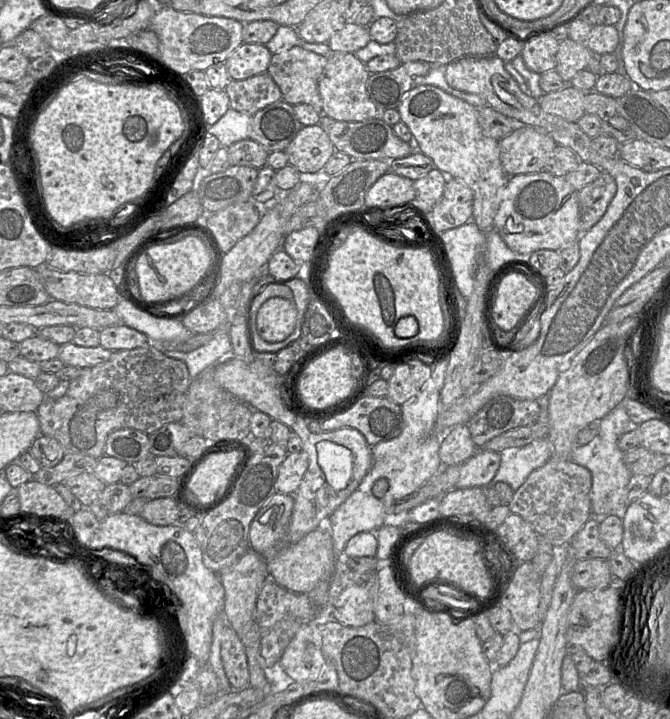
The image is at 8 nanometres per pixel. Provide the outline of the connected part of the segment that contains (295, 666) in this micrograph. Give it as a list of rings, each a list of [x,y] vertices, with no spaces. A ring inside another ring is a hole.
[[[303,622],[285,649],[280,665],[296,682],[315,682],[324,670],[322,635],[315,622]]]

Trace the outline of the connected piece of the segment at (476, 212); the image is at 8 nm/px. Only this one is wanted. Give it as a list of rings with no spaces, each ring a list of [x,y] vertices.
[[[415,85],[404,96],[397,107],[402,121],[411,131],[415,149],[429,157],[435,168],[448,178],[460,180],[473,192],[472,221],[483,232],[494,230],[494,217],[501,195],[510,176],[505,172],[499,150],[499,141],[486,137],[478,123],[478,109],[432,85]]]

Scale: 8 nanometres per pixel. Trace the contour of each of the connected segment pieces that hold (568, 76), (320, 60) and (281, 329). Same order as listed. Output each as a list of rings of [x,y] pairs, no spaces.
[[[567,38],[559,44],[555,71],[566,83],[570,84],[578,72],[587,68],[592,56],[593,53],[586,44]]]
[[[294,46],[272,54],[267,72],[279,87],[282,99],[291,104],[308,104],[323,114],[318,80],[327,57]]]
[[[271,297],[258,310],[257,332],[264,341],[279,343],[294,332],[296,317],[295,300],[293,302],[281,297]]]

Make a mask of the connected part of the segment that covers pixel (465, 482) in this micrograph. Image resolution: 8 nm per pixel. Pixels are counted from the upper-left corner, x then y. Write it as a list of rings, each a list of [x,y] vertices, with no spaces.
[[[478,450],[467,461],[459,465],[459,478],[455,488],[486,487],[500,467],[500,453]]]

